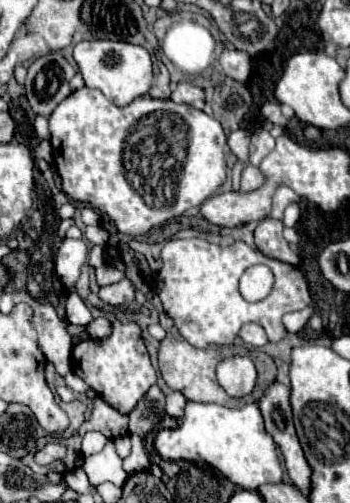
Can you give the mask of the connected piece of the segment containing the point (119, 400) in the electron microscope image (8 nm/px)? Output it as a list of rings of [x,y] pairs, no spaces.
[[[115,321],[113,333],[103,341],[87,339],[77,343],[71,351],[71,371],[79,375],[93,391],[97,391],[97,395],[103,397],[113,409],[125,415],[133,411],[137,401],[157,381],[149,353],[141,339],[141,329],[135,321]]]

